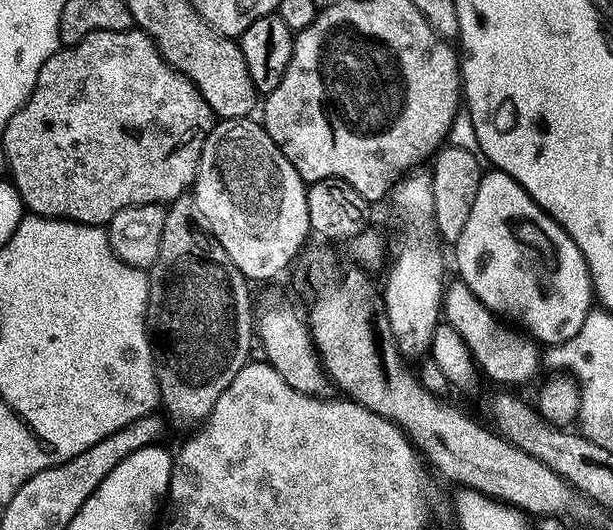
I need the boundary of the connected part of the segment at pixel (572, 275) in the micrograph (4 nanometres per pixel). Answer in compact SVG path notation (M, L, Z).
M489 171L482 176L479 191L475 191L475 203L471 203L471 215L467 215L467 227L463 227L463 235L459 235L459 239L455 243L455 249L457 249L456 276L475 295L475 299L479 299L479 303L487 306L492 313L496 313L510 322L518 321L518 323L513 323L520 326L528 336L542 346L561 345L567 339L574 337L579 331L579 327L583 327L583 319L587 319L587 315L591 311L592 305L589 304L594 304L595 301L593 281L589 278L589 268L583 259L583 255L579 251L579 247L571 239L571 235L567 235L567 231L563 226L554 217L550 217L549 214L541 210L531 199L529 192L511 175L500 171Z

